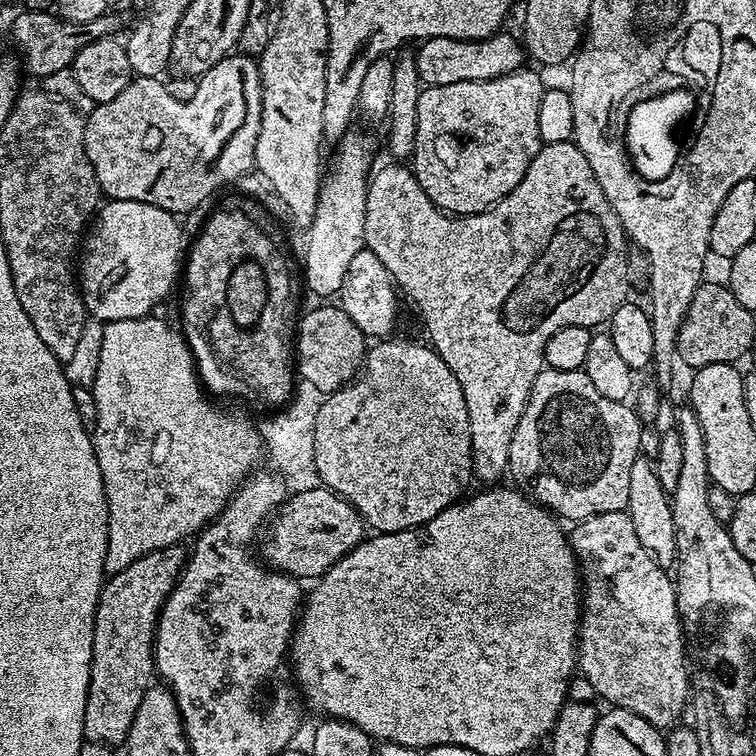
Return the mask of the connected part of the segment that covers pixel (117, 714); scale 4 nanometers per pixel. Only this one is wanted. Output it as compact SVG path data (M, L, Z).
M171 544L162 550L154 550L126 566L126 570L118 570L111 573L104 581L104 587L100 590L98 606L96 607L96 617L94 618L94 646L92 647L92 665L90 666L90 690L86 694L86 718L84 719L85 741L96 744L120 744L123 745L128 739L128 731L134 722L134 714L138 714L138 702L142 702L142 694L147 690L154 680L156 671L156 657L154 655L154 645L156 642L156 617L160 615L160 608L166 602L168 595L174 590L176 580L184 570L186 563L186 552L180 544Z

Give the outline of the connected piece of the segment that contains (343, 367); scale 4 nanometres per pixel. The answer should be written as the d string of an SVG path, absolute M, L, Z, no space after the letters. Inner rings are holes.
M339 305L318 306L297 323L294 358L297 375L313 383L324 395L336 392L356 378L367 355L368 342L365 334L352 322Z

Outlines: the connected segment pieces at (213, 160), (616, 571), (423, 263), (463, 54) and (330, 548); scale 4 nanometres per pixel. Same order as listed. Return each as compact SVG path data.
M229 54L199 77L190 102L173 98L163 79L136 76L122 94L95 105L84 121L86 158L90 158L100 191L108 200L156 204L173 214L192 212L219 188L253 171L261 122L259 63L249 55Z
M627 511L623 512L607 512L606 514L598 514L597 516L591 516L588 520L581 520L579 523L575 525L576 528L573 532L570 532L570 543L572 545L572 551L576 553L576 558L578 561L579 571L582 573L582 611L580 614L580 631L578 633L578 672L579 675L584 676L586 678L586 682L590 682L590 686L594 686L594 690L596 691L597 697L602 701L605 700L605 705L611 706L613 708L625 708L626 710L630 710L634 714L638 714L642 718L646 718L646 722L650 722L655 728L659 728L661 730L668 730L673 727L677 723L676 720L680 715L685 715L686 705L690 700L690 691L688 692L688 668L684 665L684 648L686 649L686 637L684 634L684 629L680 627L680 615L678 614L678 608L676 606L676 586L671 575L668 576L665 569L655 560L654 557L644 549L642 546L642 542L638 542L638 534L634 534L634 522L630 522L630 518L628 517Z
M572 140L566 142L554 142L553 144L544 144L540 152L534 158L534 162L530 162L530 166L526 170L526 174L522 178L522 182L518 182L518 186L514 186L514 190L510 190L510 194L503 196L497 204L487 208L485 212L479 212L473 216L454 216L438 207L434 201L426 194L426 190L422 190L422 186L418 182L418 178L412 173L411 167L404 162L388 162L385 168L377 167L371 173L368 182L368 193L366 194L366 226L364 227L364 247L382 260L383 266L389 271L397 289L408 291L408 300L414 307L420 311L420 316L424 319L424 326L428 330L427 339L430 341L431 347L436 349L436 353L442 358L442 362L446 362L446 366L450 366L450 370L454 370L454 378L458 378L458 382L462 386L462 394L466 398L466 410L470 418L470 446L472 447L472 475L477 481L481 480L481 485L492 486L497 482L505 479L508 470L508 459L510 458L510 442L514 442L514 430L518 430L518 422L522 418L522 410L526 410L526 402L530 398L530 390L534 378L538 378L538 374L545 368L544 351L546 350L546 342L550 342L550 334L558 334L558 330L562 330L562 326L570 326L571 324L580 324L583 328L595 329L597 326L603 325L612 319L614 310L618 310L618 306L629 303L628 296L628 272L630 273L630 241L624 231L624 227L620 225L618 214L610 206L610 202L606 198L606 194L602 190L602 186L598 186L598 178L594 178L594 170L590 170L590 162L586 162L586 154L582 154L582 150Z
M501 30L494 36L487 36L481 40L459 40L458 38L430 38L415 49L416 65L421 81L425 85L437 84L446 86L450 82L470 82L471 80L489 80L505 76L525 67L526 49L519 39L516 40Z
M320 487L294 493L289 495L280 505L263 533L264 556L262 555L262 560L267 567L277 572L283 572L301 582L312 579L315 581L324 576L326 570L330 570L330 566L334 566L334 562L338 562L346 554L350 554L356 549L360 545L360 541L365 539L365 536L366 525L364 520L356 513L354 506L350 506L350 502L342 499L337 492L332 492L326 487Z

